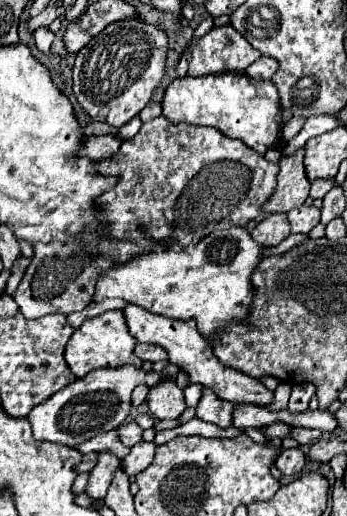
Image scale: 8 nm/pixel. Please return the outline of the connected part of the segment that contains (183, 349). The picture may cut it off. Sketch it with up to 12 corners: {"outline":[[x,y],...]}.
{"outline":[[123,309],[139,343],[167,349],[189,383],[219,399],[267,407],[257,379],[223,367],[193,319]]}

